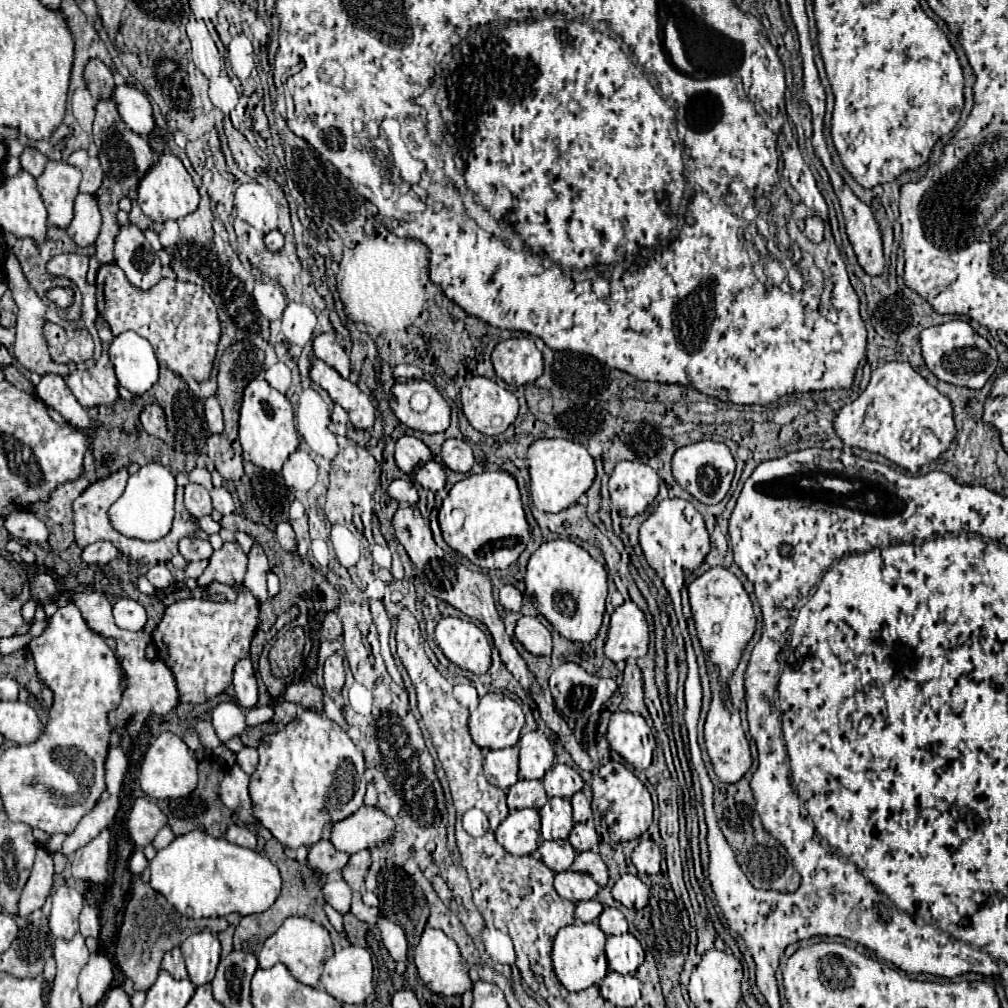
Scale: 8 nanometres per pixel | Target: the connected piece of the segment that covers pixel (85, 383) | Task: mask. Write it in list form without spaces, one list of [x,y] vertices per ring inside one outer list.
[[[102,352],[94,368],[88,368],[84,372],[76,370],[70,376],[66,376],[66,382],[84,408],[114,406],[120,398],[118,378],[114,374],[114,366],[110,364],[108,352]]]

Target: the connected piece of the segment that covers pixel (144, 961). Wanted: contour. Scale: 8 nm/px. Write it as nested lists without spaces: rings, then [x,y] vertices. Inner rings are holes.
[[[140,878],[134,880],[134,894],[126,906],[124,922],[118,932],[118,944],[116,944],[116,960],[124,972],[126,978],[134,980],[136,990],[148,990],[158,972],[162,956],[180,946],[190,934],[196,932],[196,922],[192,918],[186,918],[178,914],[162,894],[154,892],[152,886],[142,884]]]

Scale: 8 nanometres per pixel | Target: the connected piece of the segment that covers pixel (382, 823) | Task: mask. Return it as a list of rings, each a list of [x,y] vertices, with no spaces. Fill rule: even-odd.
[[[362,806],[352,816],[347,817],[342,822],[333,824],[330,841],[336,844],[338,850],[348,852],[348,854],[354,854],[354,852],[364,850],[364,848],[370,848],[372,850],[374,846],[382,844],[392,834],[394,834],[394,822],[392,822],[392,818],[388,818],[384,812],[380,812],[376,808]]]

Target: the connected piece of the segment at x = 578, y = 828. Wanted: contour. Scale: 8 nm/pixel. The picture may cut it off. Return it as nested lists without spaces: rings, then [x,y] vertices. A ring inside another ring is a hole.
[[[574,824],[568,842],[574,846],[576,852],[584,852],[584,850],[598,852],[598,834],[592,824]]]

